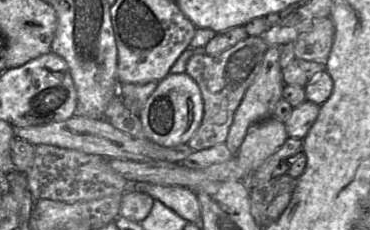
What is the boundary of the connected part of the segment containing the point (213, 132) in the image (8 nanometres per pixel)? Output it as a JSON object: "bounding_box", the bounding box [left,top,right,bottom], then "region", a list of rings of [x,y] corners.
{"bounding_box":[186,36,269,151],"region":[[[248,36],[216,56],[196,54],[186,63],[187,73],[199,86],[203,99],[203,118],[187,142],[194,151],[224,143],[234,114],[255,79],[269,46],[262,36]]]}

